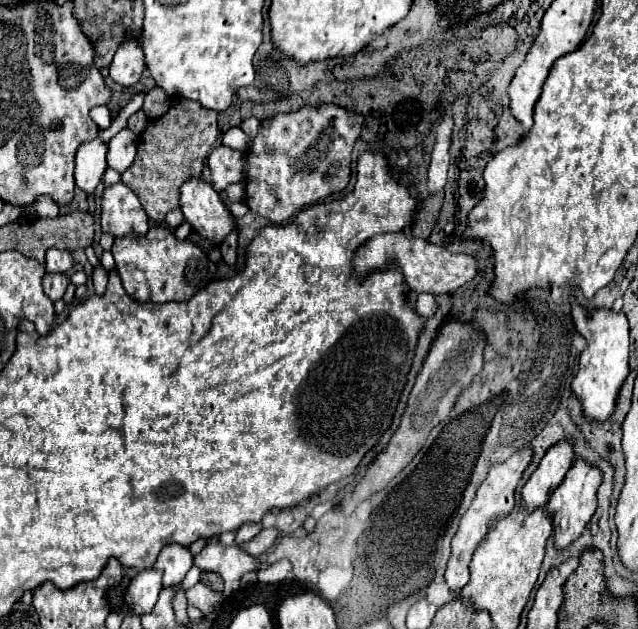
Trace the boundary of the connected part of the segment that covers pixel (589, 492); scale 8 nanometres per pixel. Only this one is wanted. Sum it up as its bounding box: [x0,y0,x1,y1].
[547,459,603,549]

